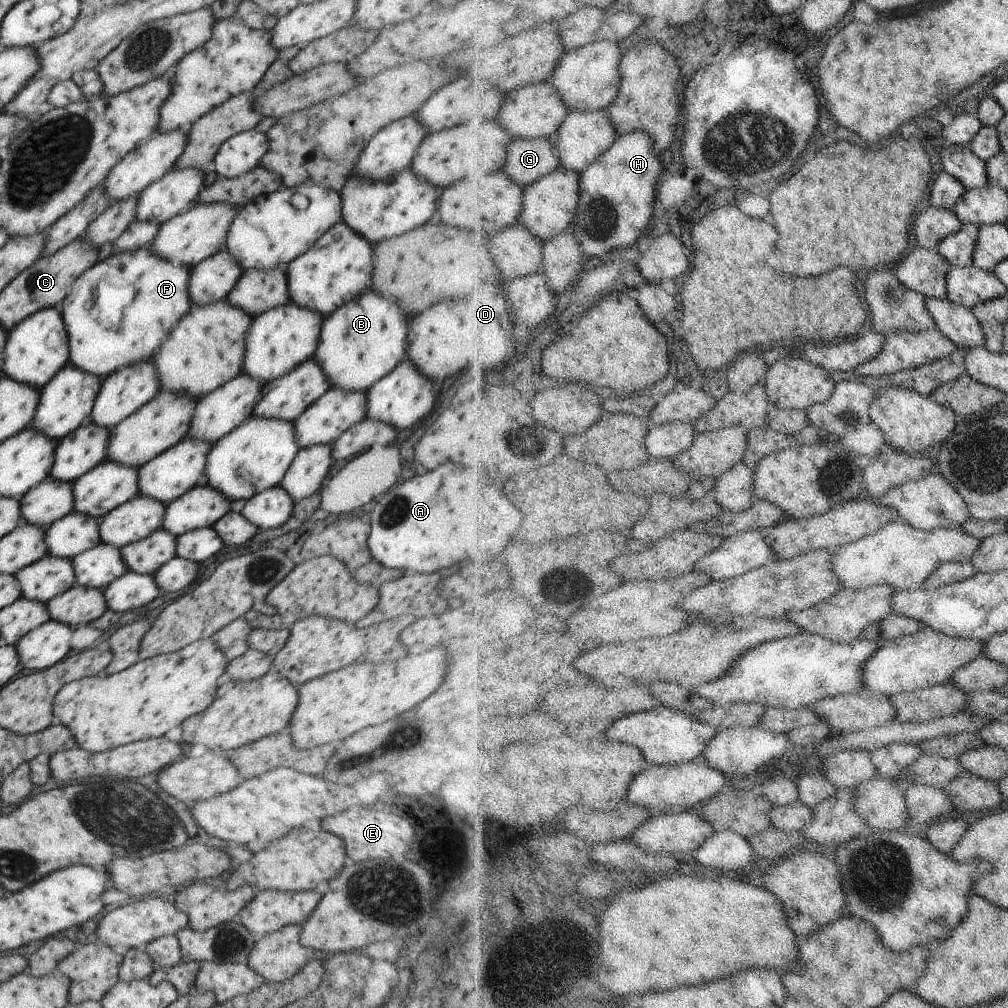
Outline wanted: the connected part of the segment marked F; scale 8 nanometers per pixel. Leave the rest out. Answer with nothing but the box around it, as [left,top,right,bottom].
[63,247,192,378]

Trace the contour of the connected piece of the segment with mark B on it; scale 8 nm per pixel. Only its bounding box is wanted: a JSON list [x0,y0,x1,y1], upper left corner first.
[314,292,408,391]

